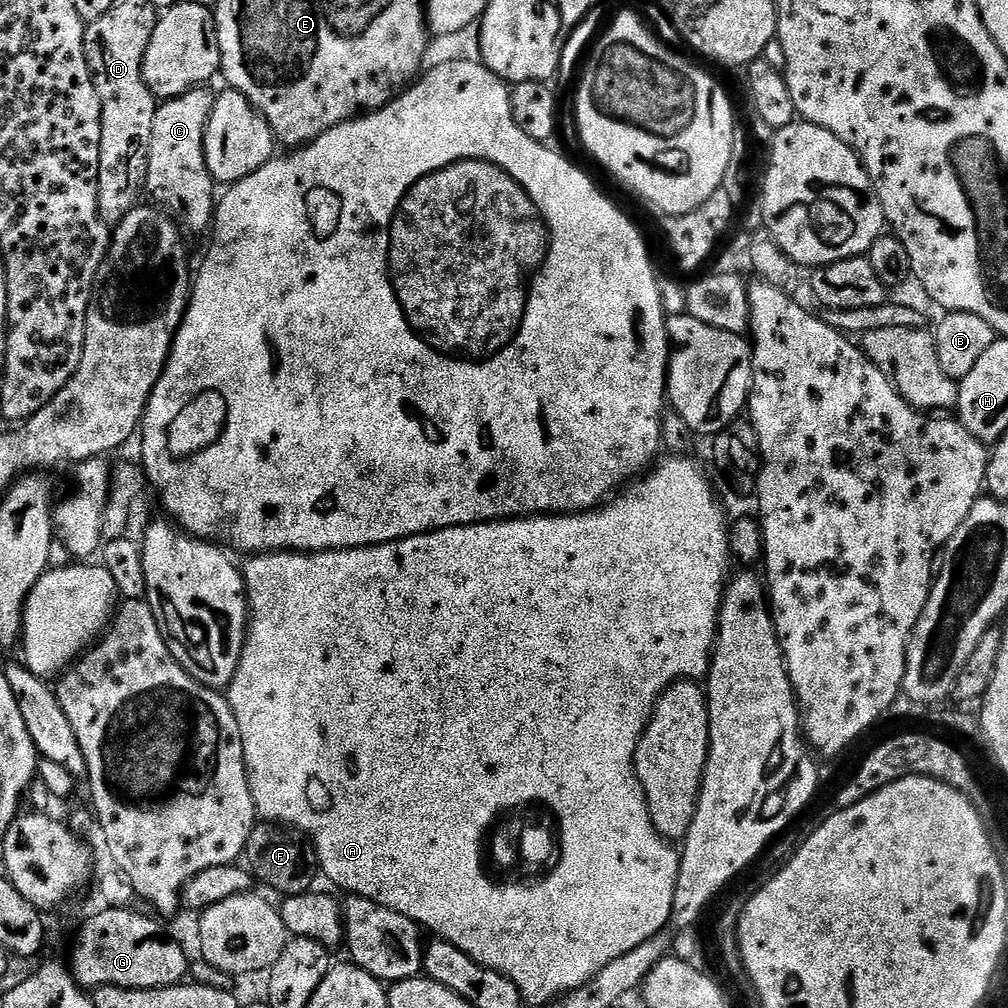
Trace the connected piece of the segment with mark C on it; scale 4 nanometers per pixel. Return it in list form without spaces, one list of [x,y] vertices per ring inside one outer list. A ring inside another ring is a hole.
[[[204,86],[192,88],[186,94],[174,97],[173,100],[163,101],[163,103],[157,107],[156,113],[154,114],[154,130],[150,130],[150,158],[148,159],[148,183],[146,185],[147,195],[152,195],[153,198],[157,200],[153,201],[155,201],[163,211],[167,212],[168,215],[180,225],[181,229],[188,234],[191,234],[191,232],[204,231],[207,233],[209,231],[210,225],[214,220],[214,213],[218,203],[218,188],[213,181],[210,170],[206,166],[206,158],[204,157],[204,135],[206,134],[206,126],[208,125],[208,119],[212,113],[212,108],[216,105],[216,96],[213,95],[213,93],[208,93],[208,90],[209,89]]]

